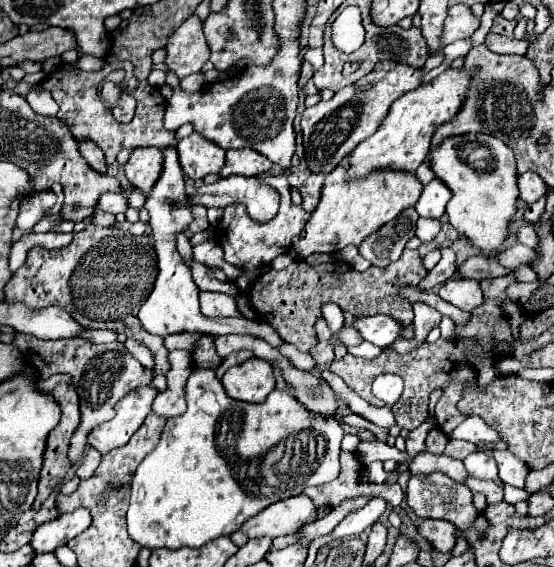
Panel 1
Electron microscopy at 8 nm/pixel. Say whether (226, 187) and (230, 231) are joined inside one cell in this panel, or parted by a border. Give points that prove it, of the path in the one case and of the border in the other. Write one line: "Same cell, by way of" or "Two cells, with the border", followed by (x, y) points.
Two cells, with the border (223, 208), (234, 203), (241, 203), (246, 206), (251, 220), (259, 224), (269, 222)

